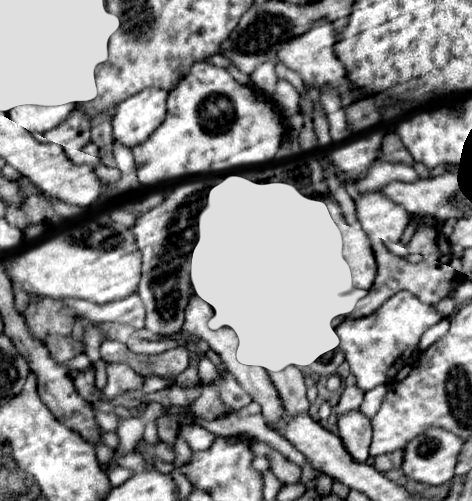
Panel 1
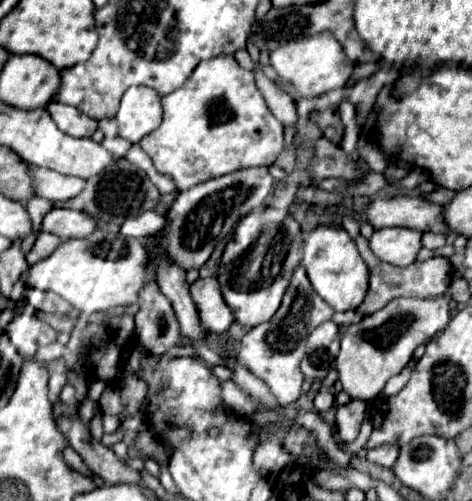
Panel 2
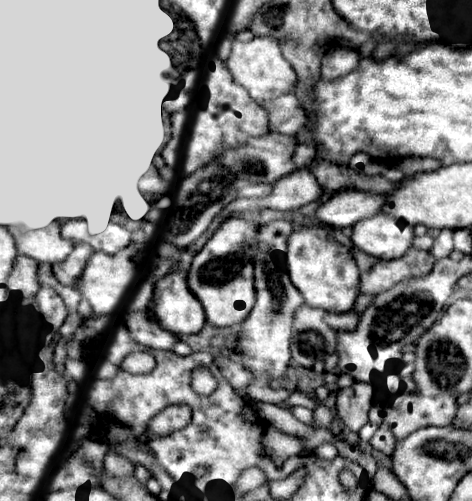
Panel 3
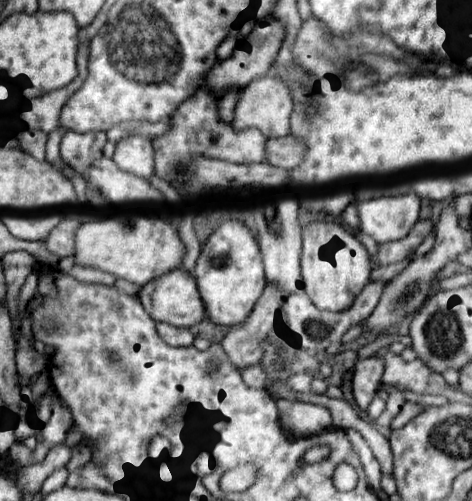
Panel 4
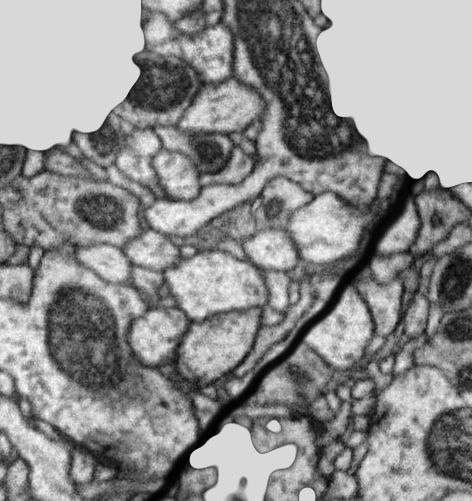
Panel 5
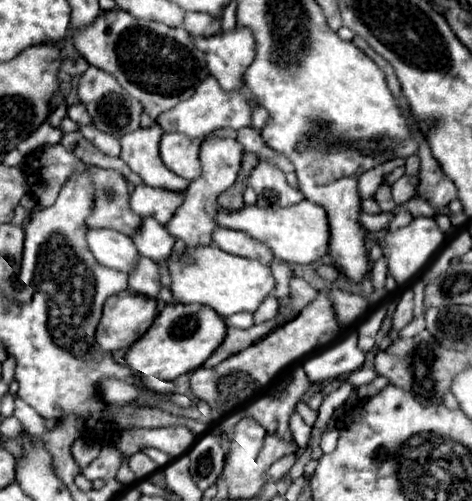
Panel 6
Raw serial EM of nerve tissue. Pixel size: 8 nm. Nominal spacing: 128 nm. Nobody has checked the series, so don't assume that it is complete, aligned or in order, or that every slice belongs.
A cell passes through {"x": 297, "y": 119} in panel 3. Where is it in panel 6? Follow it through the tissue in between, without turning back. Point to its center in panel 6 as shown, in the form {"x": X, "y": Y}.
{"x": 219, "y": 160}

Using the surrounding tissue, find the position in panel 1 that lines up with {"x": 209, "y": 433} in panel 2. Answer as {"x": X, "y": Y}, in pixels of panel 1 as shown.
{"x": 216, "y": 424}

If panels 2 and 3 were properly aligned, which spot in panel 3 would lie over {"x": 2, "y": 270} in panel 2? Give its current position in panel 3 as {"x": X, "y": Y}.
{"x": 21, "y": 281}

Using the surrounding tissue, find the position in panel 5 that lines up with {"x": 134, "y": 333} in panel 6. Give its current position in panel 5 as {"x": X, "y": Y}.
{"x": 157, "y": 351}

